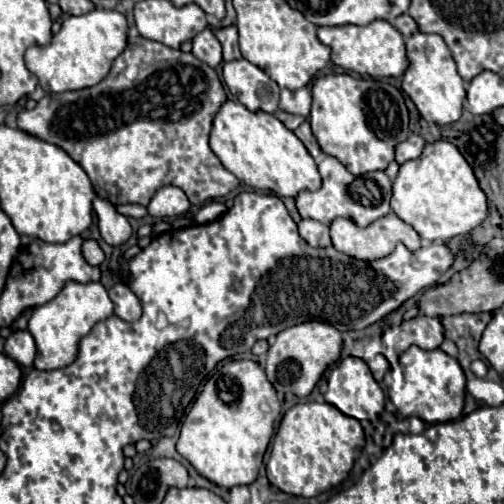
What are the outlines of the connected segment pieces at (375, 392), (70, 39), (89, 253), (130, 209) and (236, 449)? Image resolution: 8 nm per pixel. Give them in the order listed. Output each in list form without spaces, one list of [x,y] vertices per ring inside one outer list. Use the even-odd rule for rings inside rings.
[[[345,358],[339,364],[336,364],[330,371],[327,378],[327,392],[325,392],[325,400],[329,404],[333,404],[335,408],[339,408],[343,414],[357,418],[357,420],[379,420],[385,408],[385,394],[381,390],[381,386],[375,382],[375,378],[371,376],[369,366],[361,360],[361,358]]]
[[[91,10],[81,16],[67,16],[61,30],[47,46],[31,46],[25,52],[25,64],[39,78],[41,88],[51,92],[81,90],[99,84],[111,70],[113,60],[127,46],[127,20],[117,10]]]
[[[87,238],[83,246],[85,246],[85,248],[83,248],[83,258],[85,258],[89,264],[93,264],[93,266],[99,266],[99,264],[105,260],[105,254],[103,254],[103,250],[99,248],[97,240],[93,240],[93,238]]]
[[[125,204],[116,206],[117,212],[123,214],[127,217],[133,218],[143,218],[147,214],[147,208],[142,205],[137,204]]]
[[[225,360],[203,384],[193,408],[186,414],[177,452],[217,486],[247,486],[257,480],[257,470],[273,436],[279,412],[277,392],[257,362]]]

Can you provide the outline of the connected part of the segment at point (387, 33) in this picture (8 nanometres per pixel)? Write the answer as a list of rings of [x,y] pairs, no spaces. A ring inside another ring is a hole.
[[[375,20],[367,26],[325,26],[317,30],[317,38],[331,48],[333,64],[357,72],[361,76],[367,74],[371,78],[399,78],[409,66],[409,62],[405,60],[405,42],[401,32],[397,32],[397,28],[393,28],[385,20]]]

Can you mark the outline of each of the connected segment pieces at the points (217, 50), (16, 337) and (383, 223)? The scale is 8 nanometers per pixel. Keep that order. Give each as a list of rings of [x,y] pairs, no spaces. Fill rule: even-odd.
[[[205,28],[193,38],[193,56],[215,68],[221,62],[221,44],[211,28]]]
[[[15,330],[11,336],[7,336],[3,348],[5,348],[5,354],[13,358],[17,364],[27,368],[33,366],[33,358],[37,350],[35,350],[33,336],[27,330]]]
[[[391,212],[389,216],[383,216],[381,220],[373,222],[369,228],[359,228],[359,226],[357,226],[353,220],[349,220],[349,218],[337,218],[337,220],[333,220],[333,224],[331,224],[331,242],[333,242],[333,246],[335,246],[339,252],[343,252],[343,254],[347,254],[347,256],[351,256],[351,258],[357,258],[357,260],[367,260],[367,262],[389,256],[399,242],[403,242],[403,244],[405,244],[409,250],[413,250],[413,252],[421,246],[419,234],[417,234],[409,224],[405,224],[397,214],[393,214],[393,212]]]

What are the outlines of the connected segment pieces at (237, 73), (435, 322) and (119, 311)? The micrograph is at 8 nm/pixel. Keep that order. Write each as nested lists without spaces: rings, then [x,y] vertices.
[[[247,60],[225,62],[223,78],[233,94],[251,112],[273,114],[279,106],[279,86],[255,64]]]
[[[415,316],[398,326],[390,326],[382,335],[382,344],[386,347],[383,355],[391,369],[400,365],[399,356],[409,346],[419,346],[423,350],[435,350],[443,342],[443,326],[439,318]]]
[[[115,284],[109,290],[109,298],[115,304],[115,314],[121,320],[135,322],[141,318],[141,304],[139,304],[137,296],[125,284]]]

